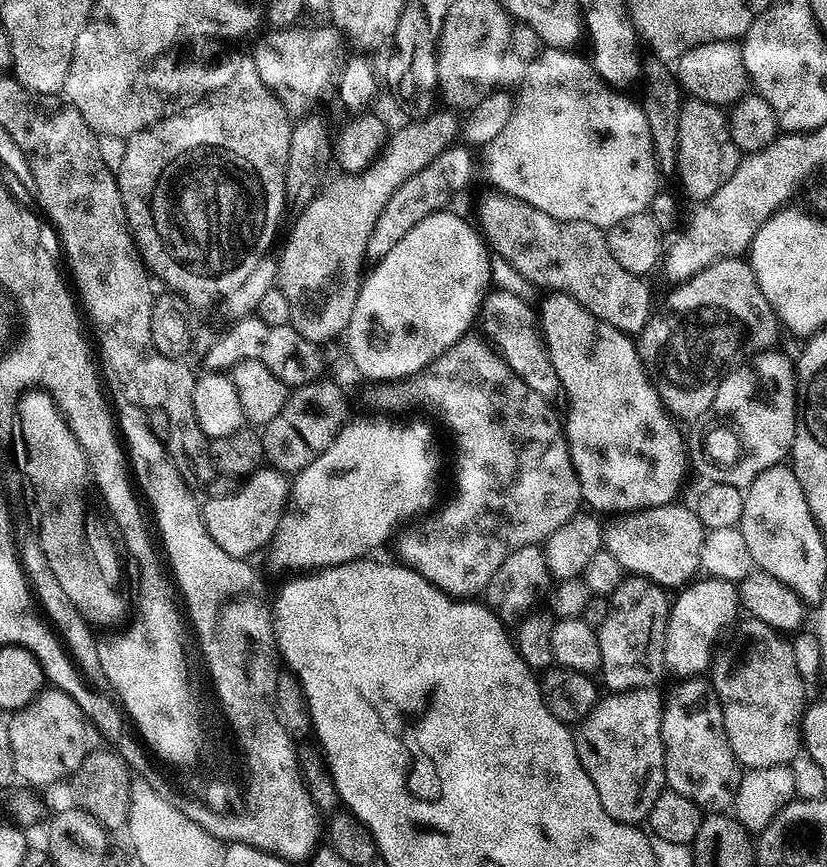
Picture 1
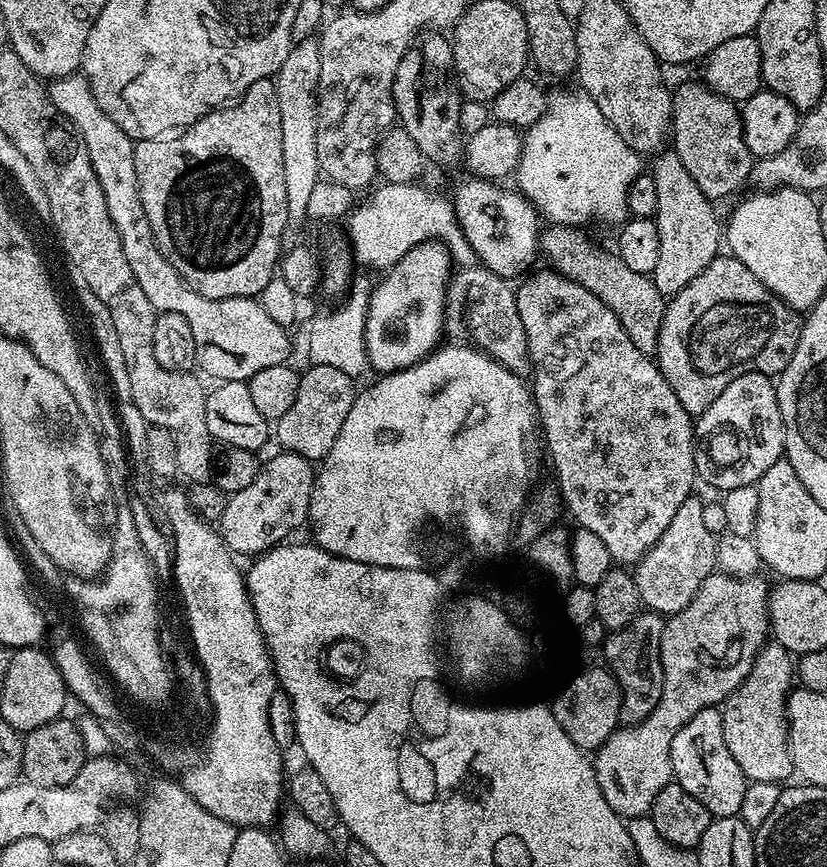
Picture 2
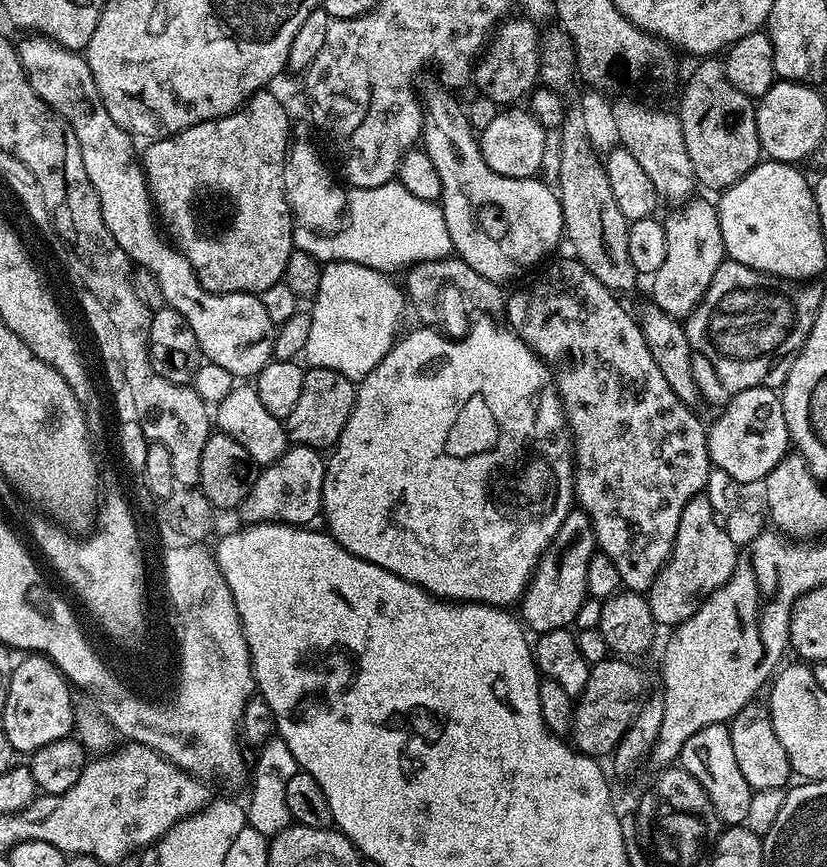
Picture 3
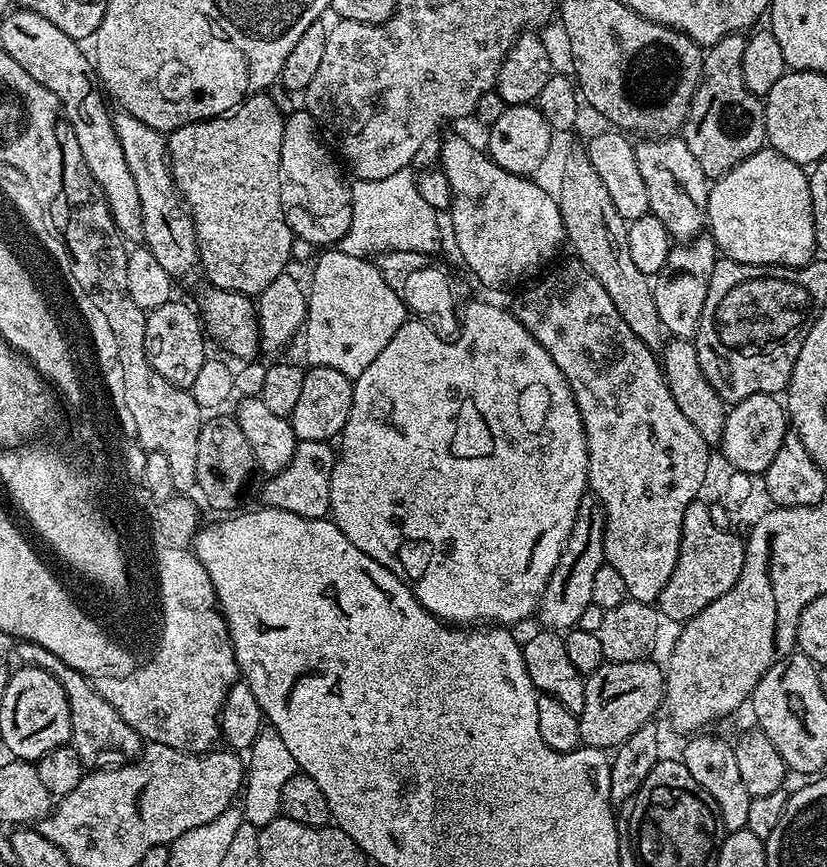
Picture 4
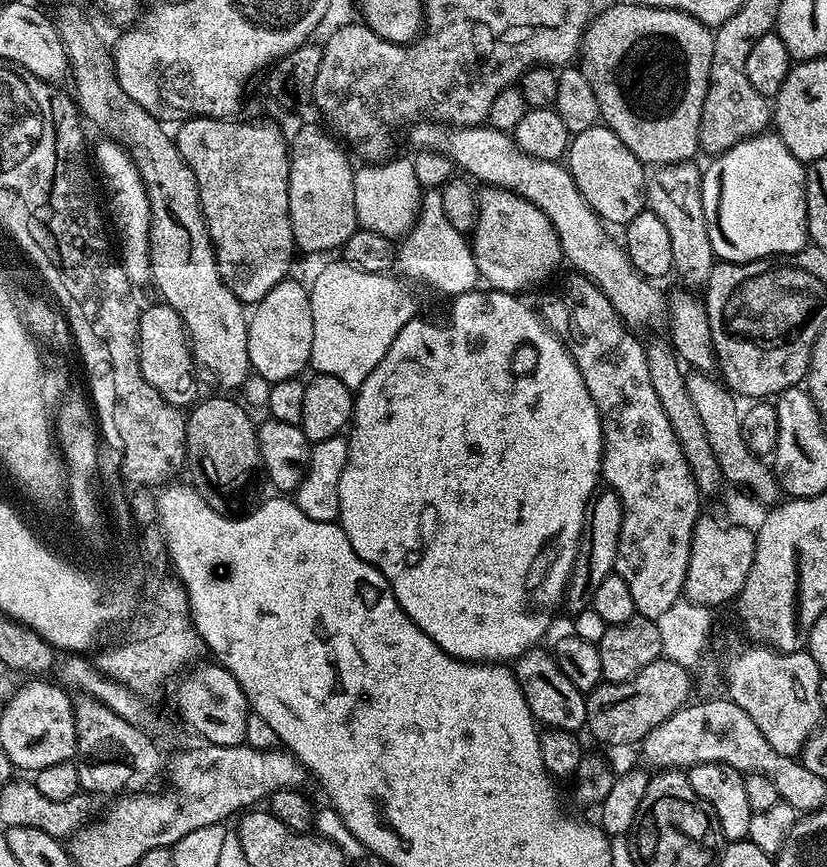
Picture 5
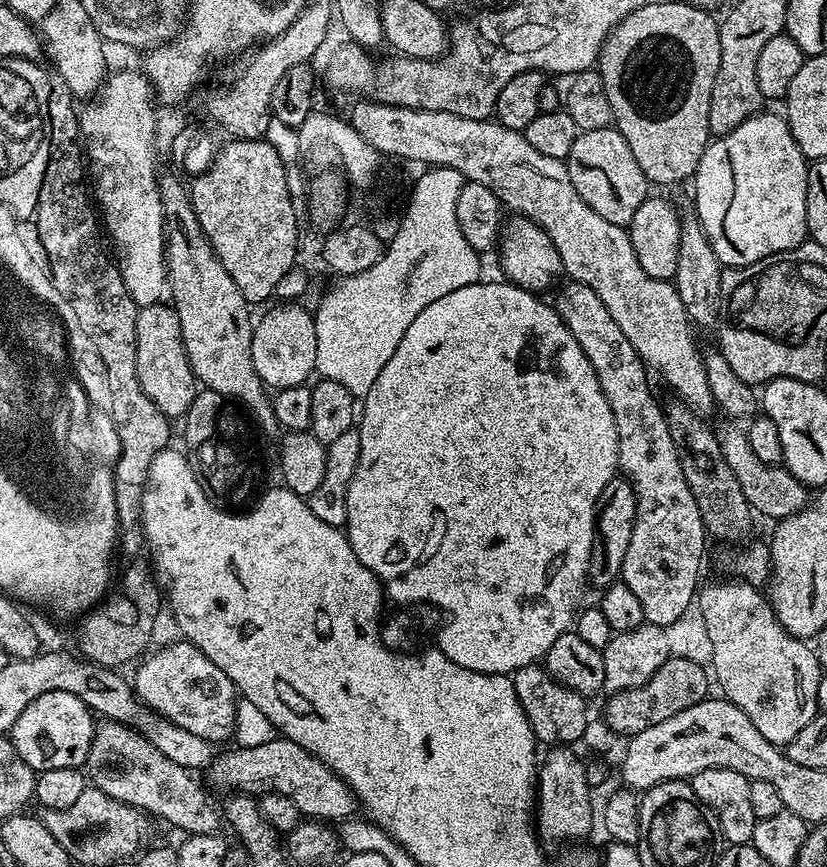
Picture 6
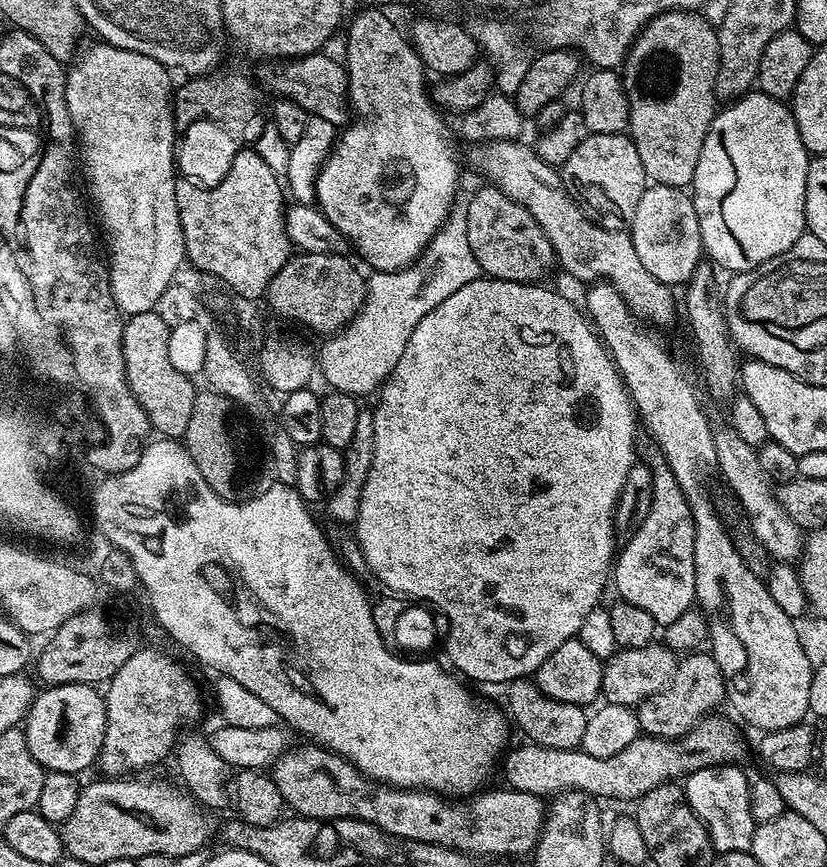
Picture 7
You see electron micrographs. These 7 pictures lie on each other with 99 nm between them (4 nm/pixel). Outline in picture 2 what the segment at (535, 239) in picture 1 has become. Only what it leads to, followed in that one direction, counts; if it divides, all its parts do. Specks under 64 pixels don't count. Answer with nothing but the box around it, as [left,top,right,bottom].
[539,226,665,353]

